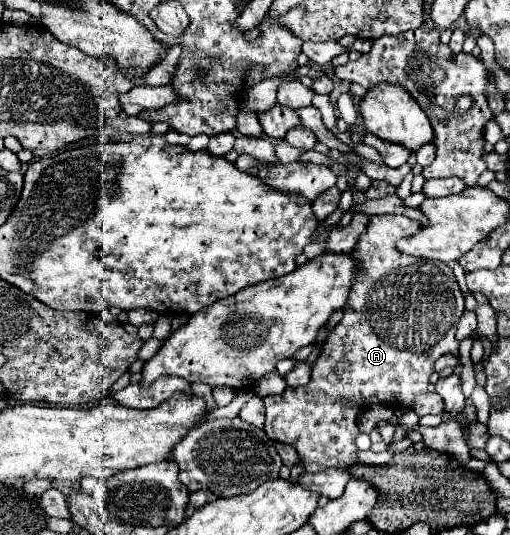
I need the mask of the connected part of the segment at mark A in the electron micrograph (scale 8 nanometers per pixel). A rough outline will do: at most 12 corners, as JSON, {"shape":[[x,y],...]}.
{"shape":[[372,215],[362,273],[304,387],[264,397],[306,471],[356,463],[356,415],[440,415],[458,353],[446,265],[396,251],[420,231]]}

